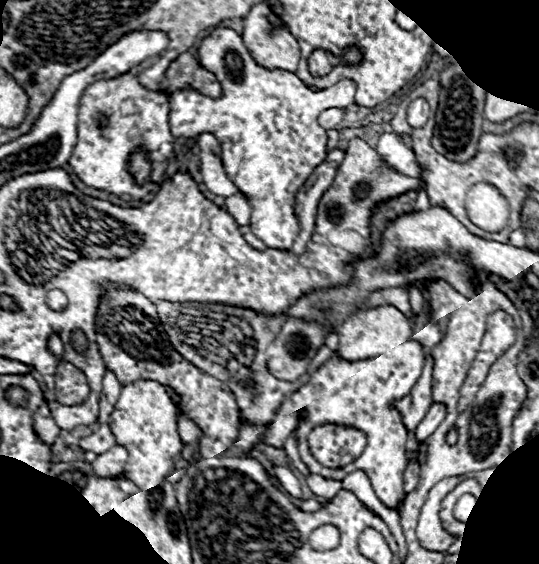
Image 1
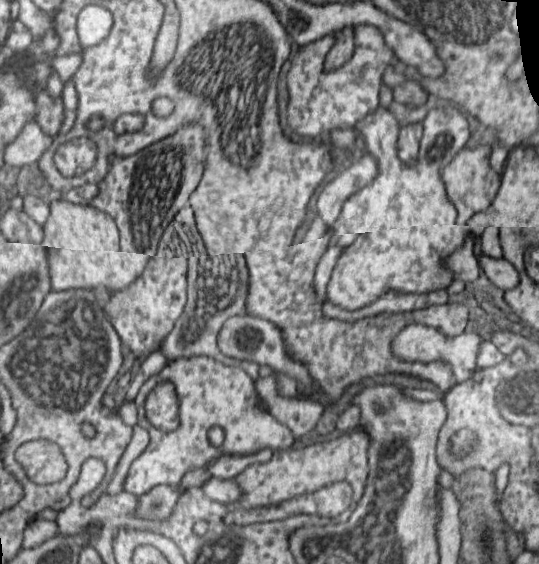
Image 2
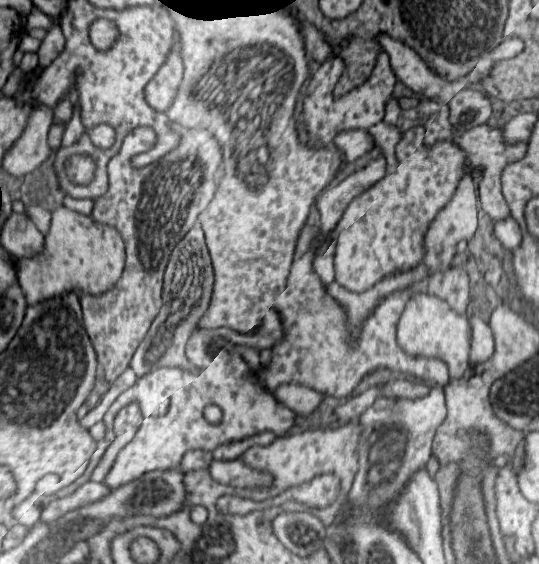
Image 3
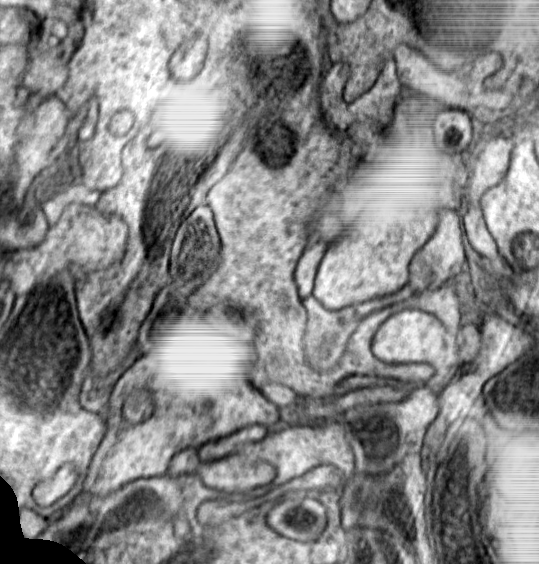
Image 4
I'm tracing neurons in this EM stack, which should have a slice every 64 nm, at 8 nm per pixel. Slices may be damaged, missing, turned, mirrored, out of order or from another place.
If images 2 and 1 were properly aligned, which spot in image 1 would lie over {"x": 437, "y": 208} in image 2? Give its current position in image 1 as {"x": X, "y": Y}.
{"x": 278, "y": 90}

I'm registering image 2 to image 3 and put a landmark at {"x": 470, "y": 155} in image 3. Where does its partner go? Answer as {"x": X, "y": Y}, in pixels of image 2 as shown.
{"x": 441, "y": 193}

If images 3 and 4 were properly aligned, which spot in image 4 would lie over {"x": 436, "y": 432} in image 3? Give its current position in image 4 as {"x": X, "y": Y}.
{"x": 426, "y": 431}

